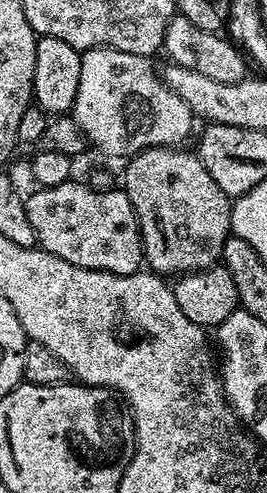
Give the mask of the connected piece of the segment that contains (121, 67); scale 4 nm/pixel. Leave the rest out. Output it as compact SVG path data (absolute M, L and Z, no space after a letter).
M93 47L82 52L80 85L76 89L72 116L91 148L99 147L106 155L133 157L149 147L172 147L189 137L190 130L196 124L196 116L172 89L168 89L161 74L156 67L154 71L150 63L153 62L147 56L124 53L111 47Z

